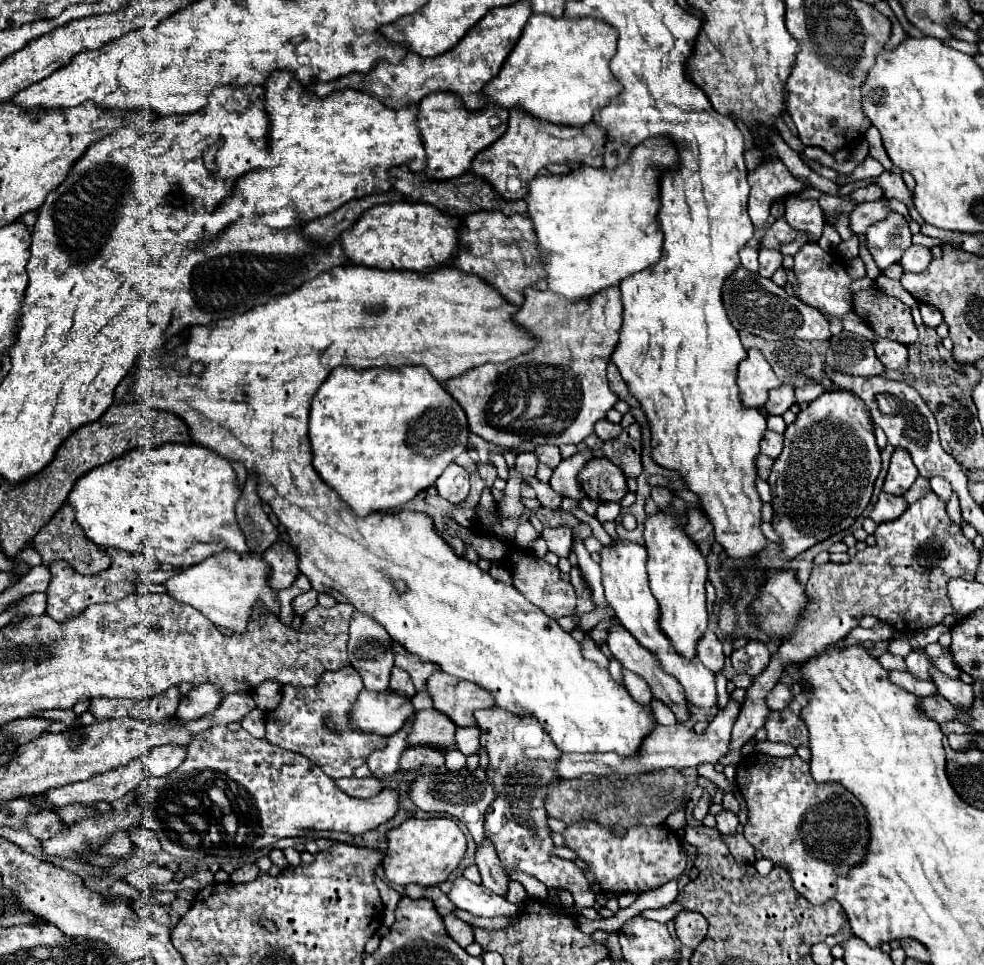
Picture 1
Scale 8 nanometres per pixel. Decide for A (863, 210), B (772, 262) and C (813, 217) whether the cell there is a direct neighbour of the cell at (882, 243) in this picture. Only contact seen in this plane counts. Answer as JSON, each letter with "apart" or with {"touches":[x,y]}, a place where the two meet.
{"A":{"touches":[877,221]},"B":"apart","C":"apart"}

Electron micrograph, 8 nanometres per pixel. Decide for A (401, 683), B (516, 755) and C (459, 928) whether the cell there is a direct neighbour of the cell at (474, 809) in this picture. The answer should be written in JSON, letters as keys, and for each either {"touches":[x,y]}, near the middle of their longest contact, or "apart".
{"A":"apart","B":{"touches":[491,803]},"C":"apart"}

